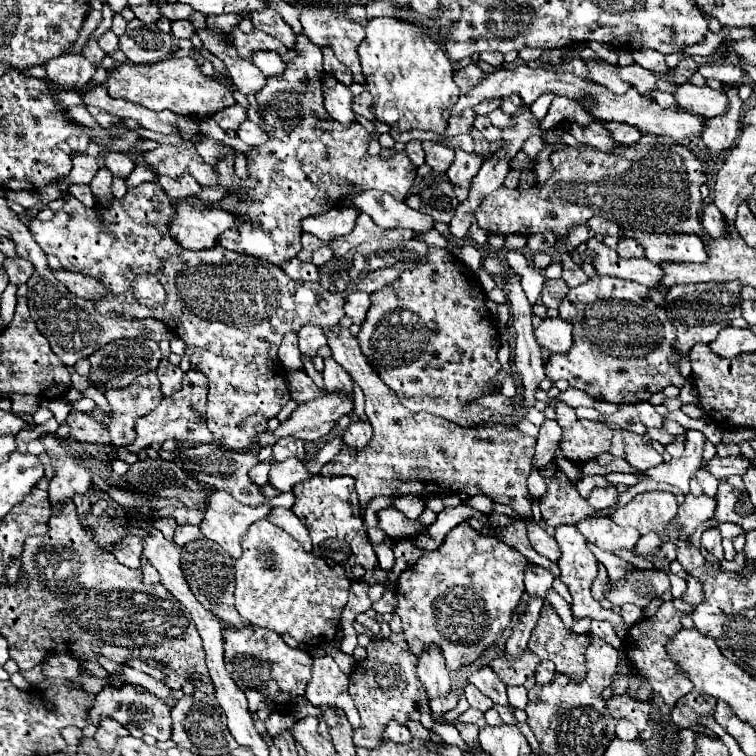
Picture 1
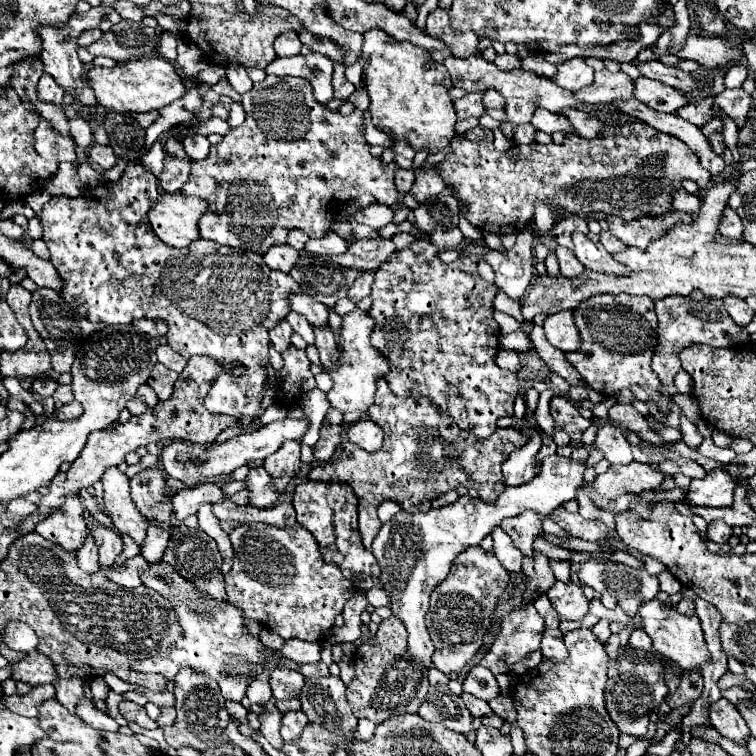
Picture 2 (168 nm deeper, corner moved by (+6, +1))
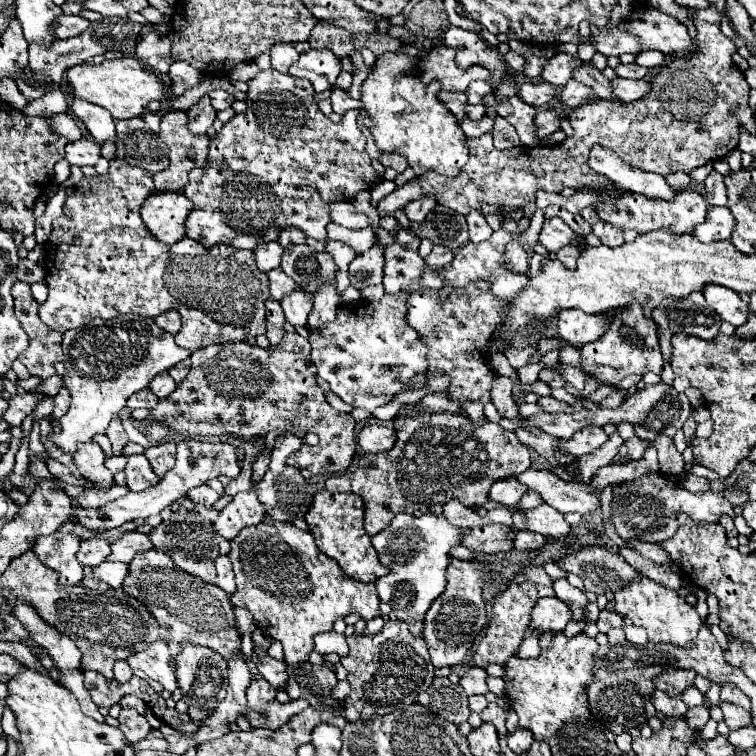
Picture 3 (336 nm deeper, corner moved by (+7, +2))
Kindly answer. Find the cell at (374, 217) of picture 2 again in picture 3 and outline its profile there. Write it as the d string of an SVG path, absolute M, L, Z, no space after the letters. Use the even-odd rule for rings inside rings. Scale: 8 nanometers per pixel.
M331 202L329 204L329 216L335 224L351 228L351 230L361 230L361 228L369 226L367 216L357 212L351 202Z

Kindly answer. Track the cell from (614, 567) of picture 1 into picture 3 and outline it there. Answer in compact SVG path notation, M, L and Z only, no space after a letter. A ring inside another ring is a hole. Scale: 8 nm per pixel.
M505 478L503 482L495 482L495 486L491 486L489 500L495 500L503 506L513 506L525 492L527 488L523 488L523 484L517 482L517 478Z

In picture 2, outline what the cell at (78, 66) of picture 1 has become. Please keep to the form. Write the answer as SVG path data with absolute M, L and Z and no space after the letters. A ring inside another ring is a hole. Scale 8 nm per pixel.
M44 73L38 81L38 97L42 101L48 101L48 103L56 103L56 105L62 105L62 97L64 97L64 89L58 85L56 79L52 79L52 75Z

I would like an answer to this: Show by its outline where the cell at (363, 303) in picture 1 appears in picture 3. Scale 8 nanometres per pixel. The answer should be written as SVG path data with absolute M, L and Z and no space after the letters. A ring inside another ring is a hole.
M373 246L371 250L357 254L357 258L349 266L349 280L351 286L357 290L371 286L371 284L381 284L383 278L383 248Z

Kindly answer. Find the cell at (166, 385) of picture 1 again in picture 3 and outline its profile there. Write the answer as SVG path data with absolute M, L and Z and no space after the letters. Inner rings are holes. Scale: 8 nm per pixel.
M163 372L163 374L157 374L157 376L151 380L149 388L153 390L153 394L155 394L157 398L167 398L177 386L175 386L175 380L173 380L167 372Z

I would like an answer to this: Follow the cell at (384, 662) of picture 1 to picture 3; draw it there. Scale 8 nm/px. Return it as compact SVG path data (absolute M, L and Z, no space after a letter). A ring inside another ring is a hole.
M389 620L383 630L375 636L353 634L347 638L349 654L341 658L347 670L347 682L351 692L343 700L347 722L367 720L373 714L389 714L393 710L407 708L417 702L419 692L423 692L433 682L433 664L421 636L413 636L405 622Z

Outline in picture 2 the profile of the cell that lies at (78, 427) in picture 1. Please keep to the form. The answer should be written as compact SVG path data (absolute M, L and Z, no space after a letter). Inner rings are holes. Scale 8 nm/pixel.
M72 401L72 403L62 405L62 409L56 413L56 417L58 417L60 421L70 421L70 419L76 419L80 413L82 413L80 403L78 403L78 401Z

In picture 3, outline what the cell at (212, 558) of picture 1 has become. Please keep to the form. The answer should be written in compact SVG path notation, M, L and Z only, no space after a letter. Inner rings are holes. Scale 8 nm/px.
M181 506L167 520L163 520L157 528L153 528L147 536L153 544L153 548L163 550L165 554L171 554L173 562L181 570L185 570L193 576L199 576L205 582L215 582L215 558L219 556L219 546L217 546L217 540L215 540L217 534L213 530L213 524L207 518L203 518L201 514Z

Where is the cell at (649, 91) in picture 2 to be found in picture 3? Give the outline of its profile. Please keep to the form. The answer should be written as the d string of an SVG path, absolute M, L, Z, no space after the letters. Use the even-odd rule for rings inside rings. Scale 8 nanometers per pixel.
M615 78L615 80L611 80L611 86L613 86L615 98L621 100L621 102L625 102L625 104L643 98L643 94L647 94L647 90L649 90L649 82L647 80Z

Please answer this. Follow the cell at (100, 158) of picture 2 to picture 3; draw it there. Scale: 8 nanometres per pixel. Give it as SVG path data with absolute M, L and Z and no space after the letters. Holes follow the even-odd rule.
M81 138L77 142L67 142L65 146L65 160L71 166L95 166L101 158L101 146L89 138Z

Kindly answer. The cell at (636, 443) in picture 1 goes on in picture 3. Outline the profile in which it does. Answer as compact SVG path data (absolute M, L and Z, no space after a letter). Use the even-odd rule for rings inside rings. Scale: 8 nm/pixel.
M587 426L583 430L575 432L573 438L569 438L569 440L557 440L555 448L565 454L571 454L573 458L579 458L579 456L591 454L591 450L599 448L605 440L607 440L607 434L603 432L603 428Z

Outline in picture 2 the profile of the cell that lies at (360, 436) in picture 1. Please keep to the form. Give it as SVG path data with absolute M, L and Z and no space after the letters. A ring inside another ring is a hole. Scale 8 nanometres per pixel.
M370 419L352 423L346 435L348 435L348 441L352 441L364 451L378 451L382 447L382 437L384 437L380 427L376 427L376 423L372 423Z

